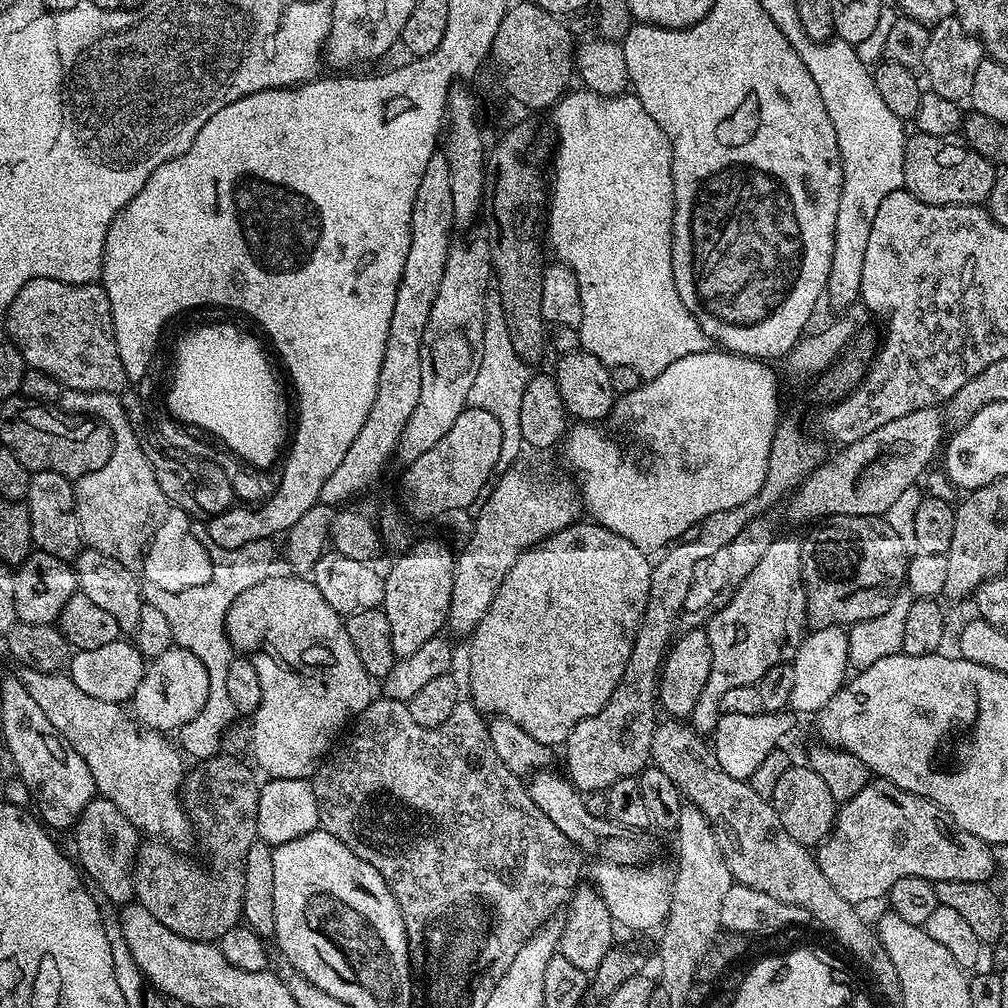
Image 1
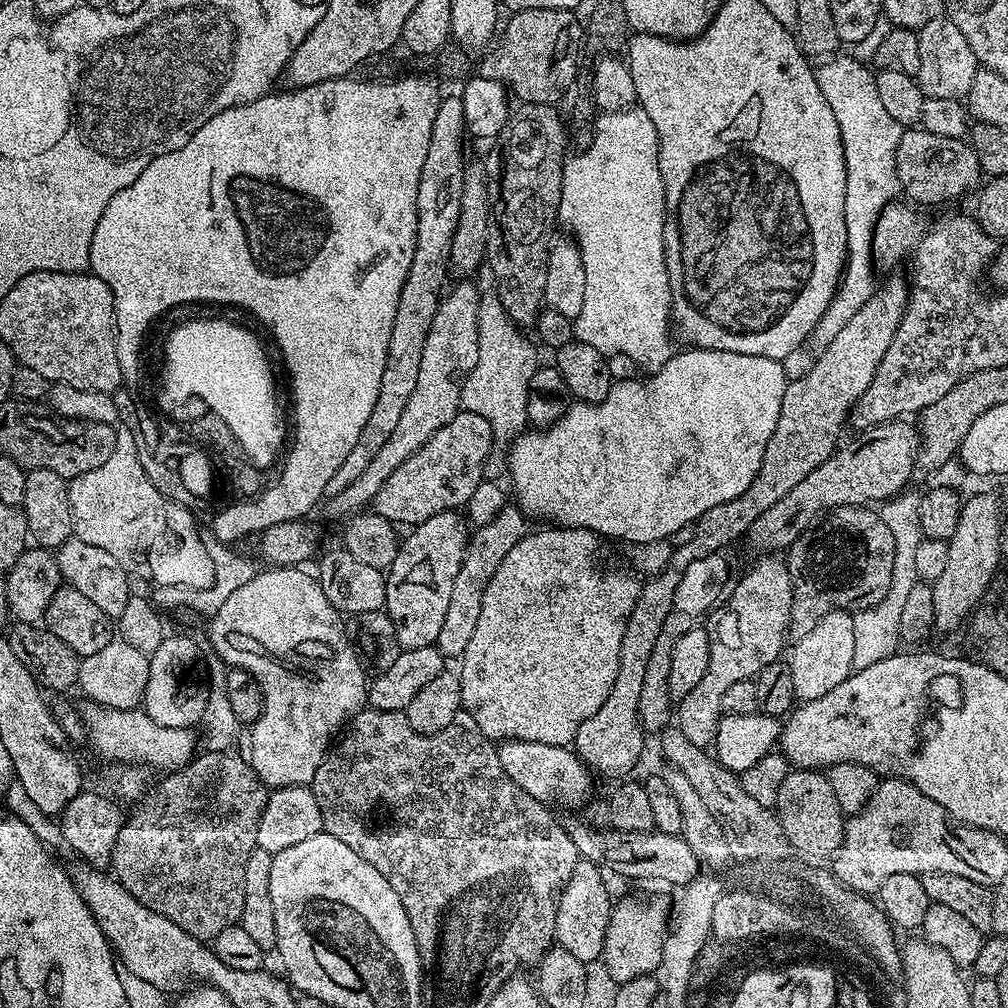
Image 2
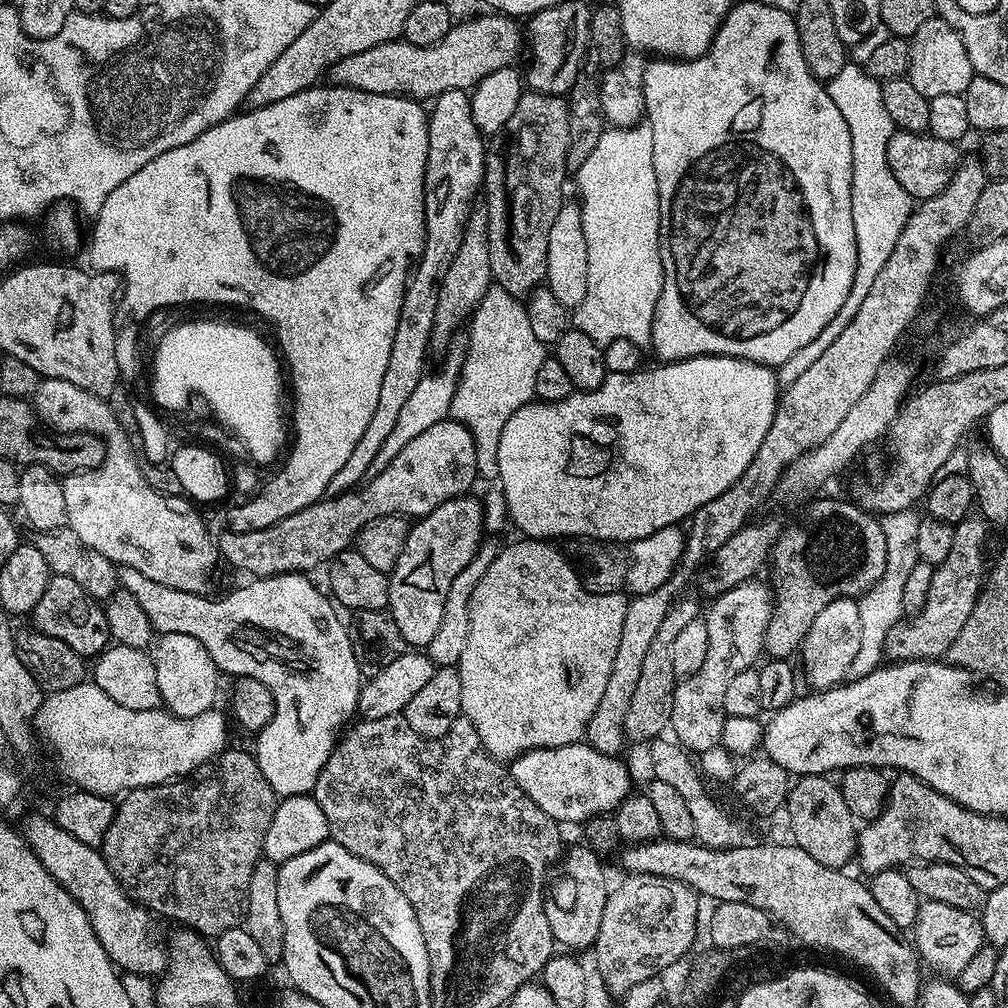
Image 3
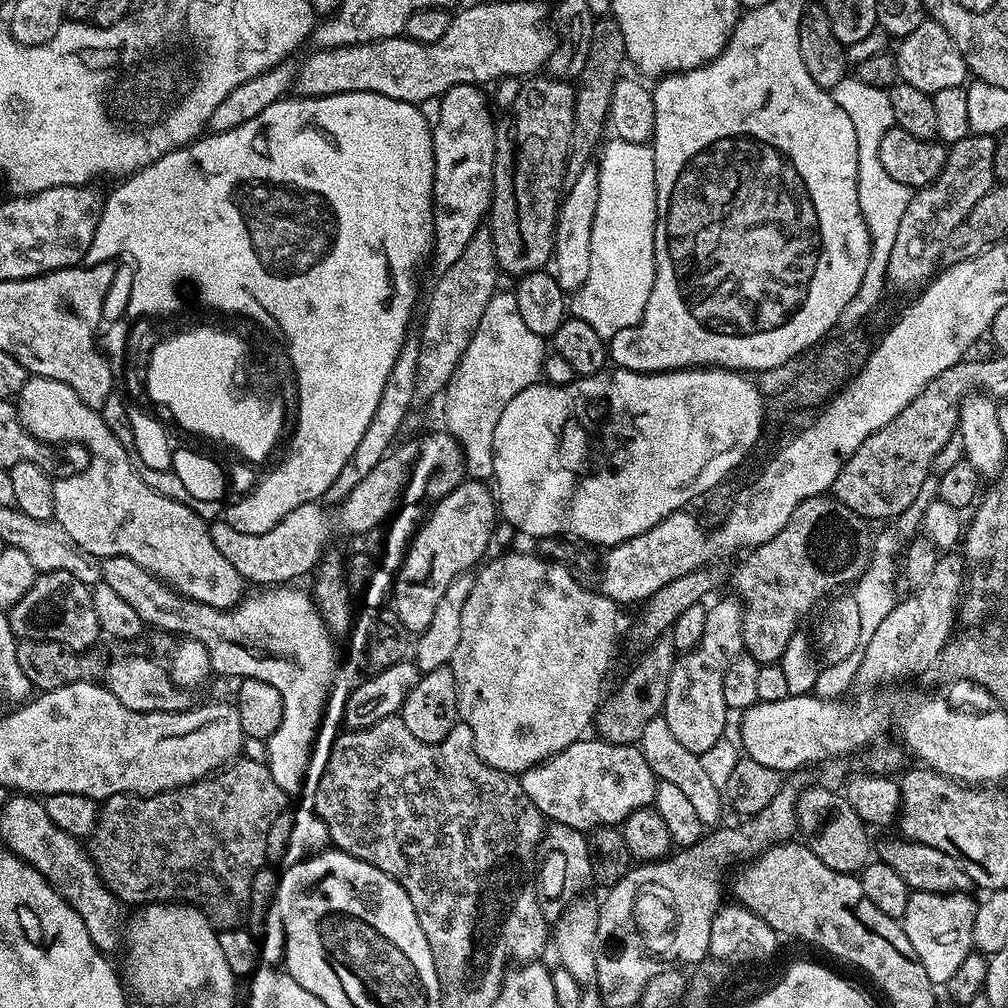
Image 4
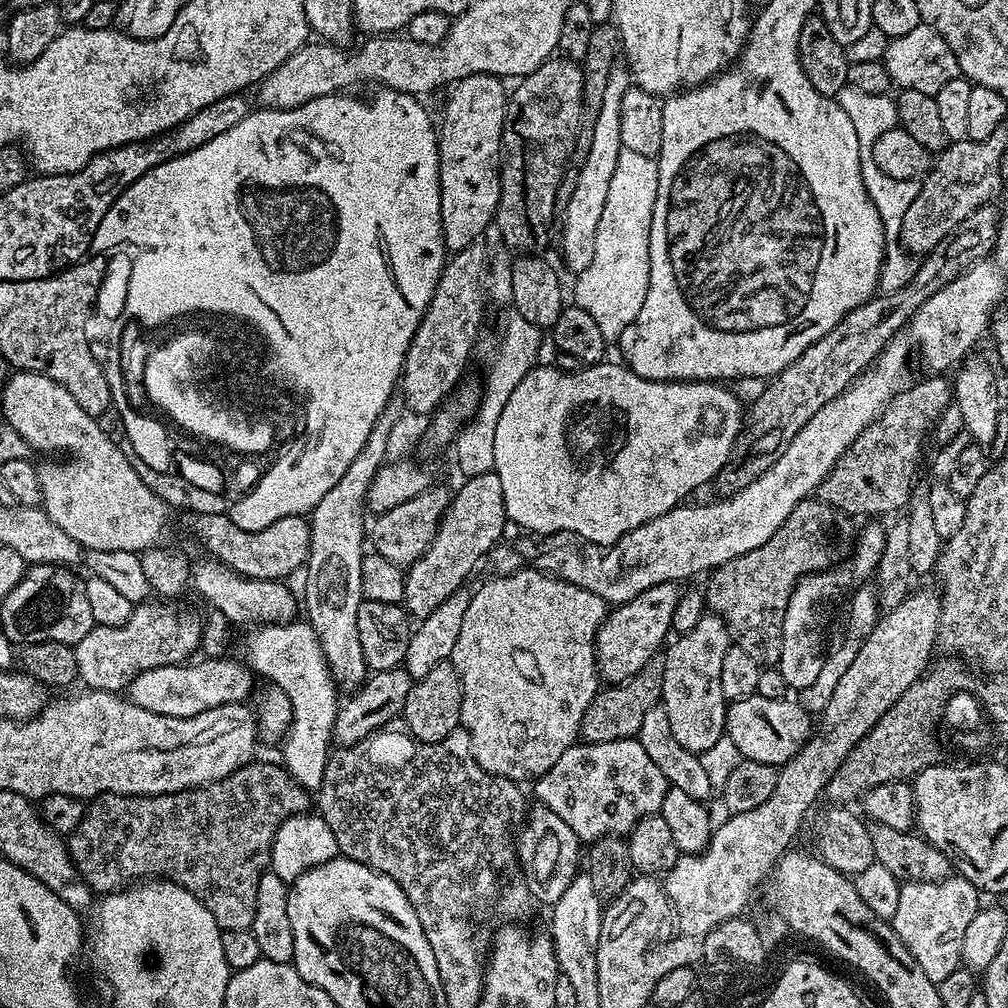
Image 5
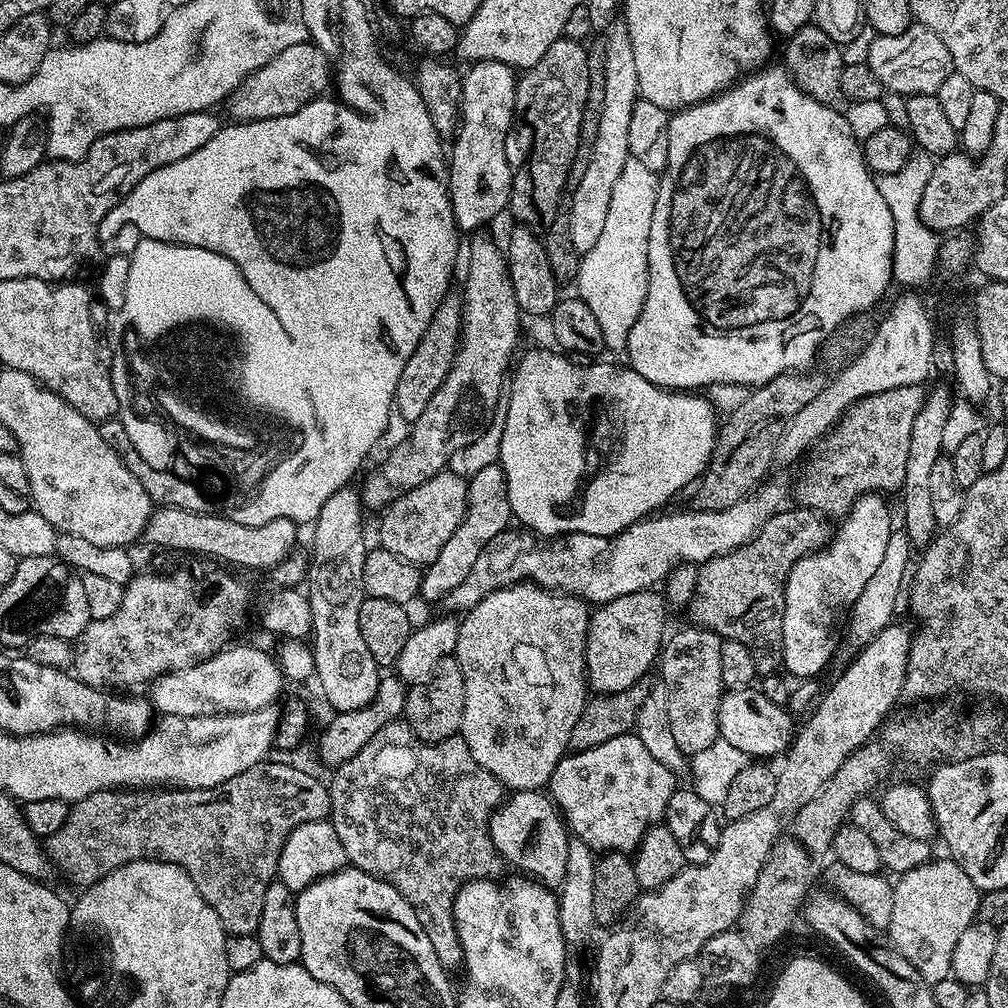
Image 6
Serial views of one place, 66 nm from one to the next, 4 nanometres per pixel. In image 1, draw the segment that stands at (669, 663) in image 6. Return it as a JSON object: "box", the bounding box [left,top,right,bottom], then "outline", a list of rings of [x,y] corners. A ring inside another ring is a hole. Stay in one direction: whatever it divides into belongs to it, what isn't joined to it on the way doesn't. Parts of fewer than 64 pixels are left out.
{"box":[690,538,809,734],"outline":[[[778,538],[766,550],[766,555],[758,561],[758,566],[746,574],[746,582],[738,586],[738,590],[729,598],[728,603],[717,607],[706,624],[710,638],[710,678],[706,678],[706,686],[702,686],[702,694],[698,694],[698,702],[694,702],[694,710],[690,717],[691,727],[700,734],[712,734],[718,726],[721,715],[722,697],[737,686],[759,685],[762,674],[770,670],[770,666],[787,661],[796,655],[801,641],[809,627],[808,590],[804,582],[804,566],[802,563],[802,544],[796,540]]]}

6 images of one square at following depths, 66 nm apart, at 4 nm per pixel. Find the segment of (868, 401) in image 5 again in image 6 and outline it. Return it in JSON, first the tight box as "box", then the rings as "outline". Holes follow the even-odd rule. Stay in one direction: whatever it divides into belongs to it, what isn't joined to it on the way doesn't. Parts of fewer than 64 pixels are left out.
{"box":[442,483,785,614],"outline":[[[765,483],[756,489],[751,496],[742,502],[730,506],[730,510],[718,510],[717,512],[672,512],[669,516],[664,514],[653,514],[638,523],[632,524],[626,530],[622,530],[617,536],[595,536],[594,534],[578,534],[570,532],[566,536],[554,536],[541,538],[531,530],[509,530],[498,534],[478,554],[478,562],[474,562],[474,570],[466,574],[466,582],[445,596],[442,604],[448,610],[455,610],[463,614],[473,608],[486,594],[490,594],[499,588],[505,588],[511,584],[531,582],[540,585],[541,588],[549,588],[551,592],[564,592],[567,596],[576,596],[580,600],[587,600],[589,605],[599,606],[610,602],[614,598],[622,598],[622,594],[634,594],[635,592],[647,592],[655,589],[680,564],[701,565],[710,558],[721,556],[741,548],[747,540],[759,532],[760,527],[765,524],[775,512],[785,507],[784,488],[780,484]]]}

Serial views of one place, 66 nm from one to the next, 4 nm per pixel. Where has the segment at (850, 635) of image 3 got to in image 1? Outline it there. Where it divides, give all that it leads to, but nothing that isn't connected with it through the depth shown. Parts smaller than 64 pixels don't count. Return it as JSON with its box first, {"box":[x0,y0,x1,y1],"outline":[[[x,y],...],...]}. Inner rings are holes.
{"box":[789,625,850,716],"outline":[[[841,625],[816,628],[805,635],[791,661],[795,683],[790,694],[789,709],[802,716],[820,712],[822,706],[826,706],[845,683],[850,655],[847,629]]]}

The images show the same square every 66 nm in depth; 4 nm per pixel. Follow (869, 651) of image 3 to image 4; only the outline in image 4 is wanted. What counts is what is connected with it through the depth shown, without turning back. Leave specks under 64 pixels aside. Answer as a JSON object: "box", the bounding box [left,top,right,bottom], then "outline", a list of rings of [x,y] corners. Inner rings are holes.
{"box":[813,528,902,700],"outline":[[[889,528],[881,533],[878,532],[873,537],[872,560],[870,566],[863,572],[862,578],[855,581],[852,595],[856,600],[856,605],[860,617],[860,633],[856,643],[856,648],[841,661],[829,663],[821,667],[819,676],[815,680],[813,695],[821,700],[832,700],[843,697],[844,692],[856,681],[858,667],[862,664],[863,655],[866,647],[870,644],[873,634],[878,630],[878,625],[890,614],[890,610],[898,603],[898,595],[896,596],[896,578],[900,576],[900,564],[897,558],[902,552],[901,535],[895,529]]]}

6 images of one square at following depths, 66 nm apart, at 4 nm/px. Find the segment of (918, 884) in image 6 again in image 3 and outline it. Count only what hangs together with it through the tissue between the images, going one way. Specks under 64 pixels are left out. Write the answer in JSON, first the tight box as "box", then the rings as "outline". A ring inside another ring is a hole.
{"box":[910,900,986,978],"outline":[[[933,900],[921,903],[916,920],[912,923],[910,936],[919,959],[927,967],[929,964],[930,967],[937,968],[940,971],[937,973],[944,978],[955,978],[970,962],[972,955],[986,943],[984,927],[980,925],[976,912],[967,912],[960,910],[958,906],[946,906],[946,902]]]}

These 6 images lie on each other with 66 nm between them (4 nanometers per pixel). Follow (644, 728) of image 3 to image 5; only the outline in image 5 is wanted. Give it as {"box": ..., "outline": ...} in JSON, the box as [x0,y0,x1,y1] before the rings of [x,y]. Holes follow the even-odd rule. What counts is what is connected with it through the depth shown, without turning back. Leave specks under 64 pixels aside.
{"box":[580,654,664,744],"outline":[[[658,654],[650,658],[650,662],[646,662],[646,666],[642,666],[642,670],[638,670],[638,674],[634,674],[631,680],[601,687],[590,706],[586,706],[586,714],[582,714],[580,740],[585,744],[601,744],[639,737],[642,718],[646,718],[647,712],[661,703],[663,673],[664,658]]]}

